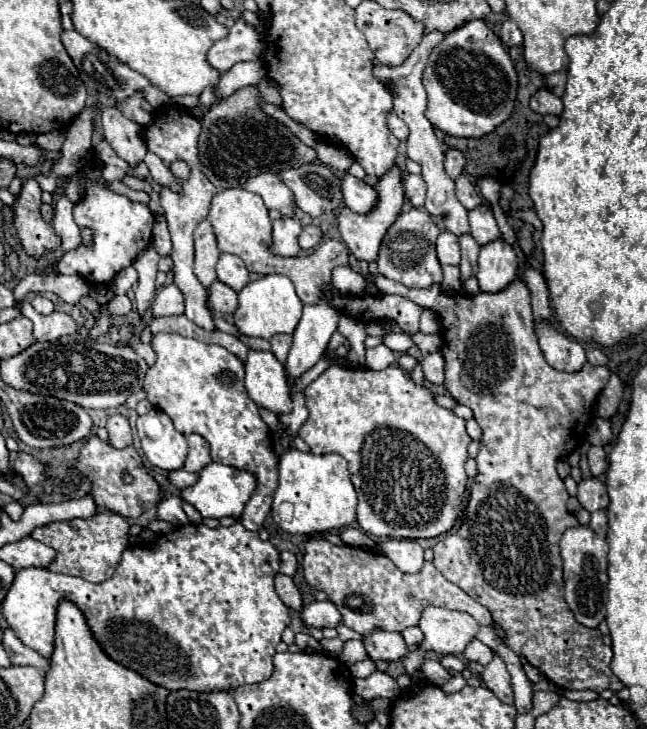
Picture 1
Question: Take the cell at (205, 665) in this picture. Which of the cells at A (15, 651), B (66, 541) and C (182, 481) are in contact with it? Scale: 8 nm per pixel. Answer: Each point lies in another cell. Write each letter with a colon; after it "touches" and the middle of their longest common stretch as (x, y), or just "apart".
A: touches (27, 645)
B: touches (87, 578)
C: apart

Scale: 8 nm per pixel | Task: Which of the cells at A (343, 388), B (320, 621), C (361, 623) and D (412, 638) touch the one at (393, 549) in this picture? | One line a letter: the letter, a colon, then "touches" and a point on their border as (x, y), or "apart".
A: touches (400, 538)
B: apart
C: touches (396, 565)
D: apart

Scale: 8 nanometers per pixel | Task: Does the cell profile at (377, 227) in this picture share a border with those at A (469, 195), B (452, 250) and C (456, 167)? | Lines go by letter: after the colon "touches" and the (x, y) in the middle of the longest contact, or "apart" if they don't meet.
A: apart
B: apart
C: apart

